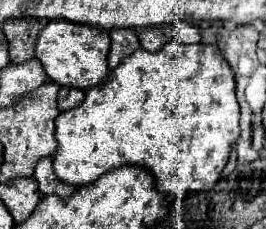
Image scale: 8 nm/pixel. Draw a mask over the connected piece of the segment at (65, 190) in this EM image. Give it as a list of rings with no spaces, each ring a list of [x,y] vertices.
[[[47,156],[47,158],[41,158],[39,162],[37,162],[37,168],[35,168],[35,180],[39,182],[39,190],[41,190],[41,194],[55,194],[55,196],[71,196],[75,190],[77,190],[77,186],[73,186],[73,184],[65,184],[65,182],[61,182],[57,176],[55,176],[55,172],[53,172],[53,160]]]

